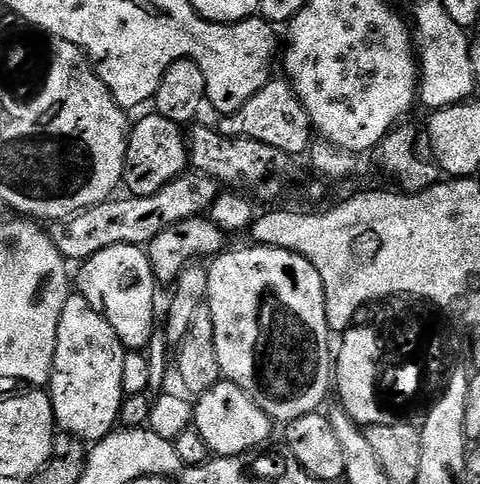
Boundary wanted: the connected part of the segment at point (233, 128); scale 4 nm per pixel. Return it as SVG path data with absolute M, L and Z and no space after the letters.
M268 79L267 85L257 90L257 94L253 94L253 98L249 98L245 106L241 106L241 110L237 110L231 116L223 116L217 127L226 136L256 140L265 146L273 146L287 153L288 157L295 158L302 152L304 155L310 149L313 143L313 129L295 89L286 79L278 79Z

